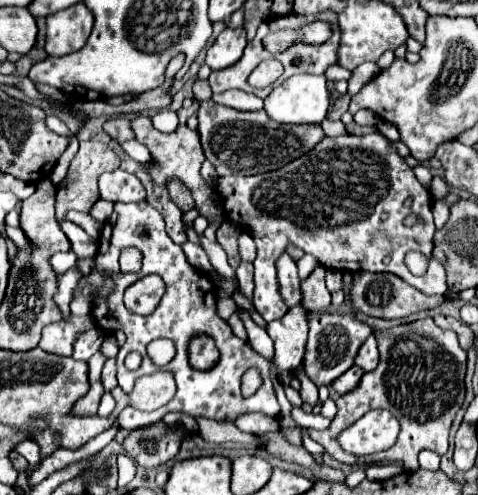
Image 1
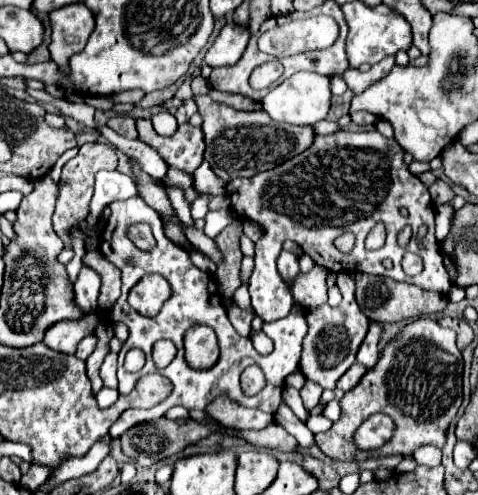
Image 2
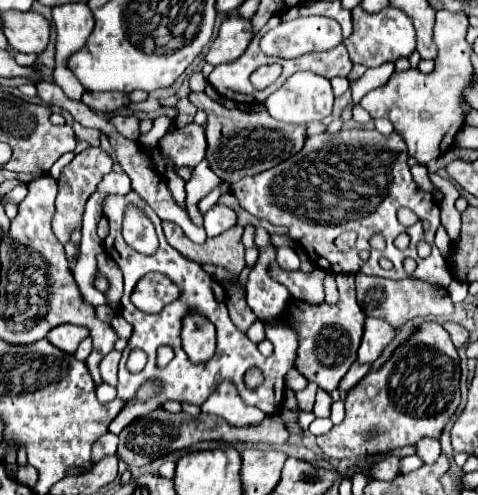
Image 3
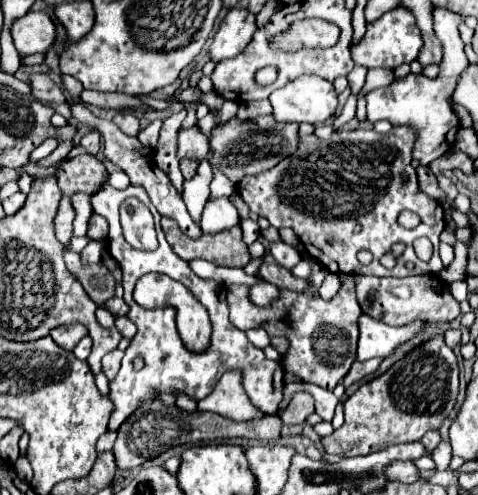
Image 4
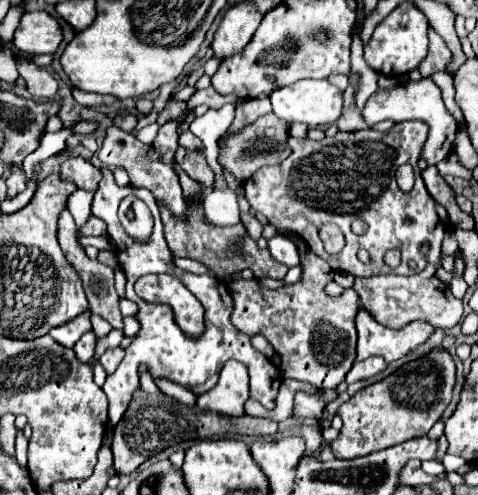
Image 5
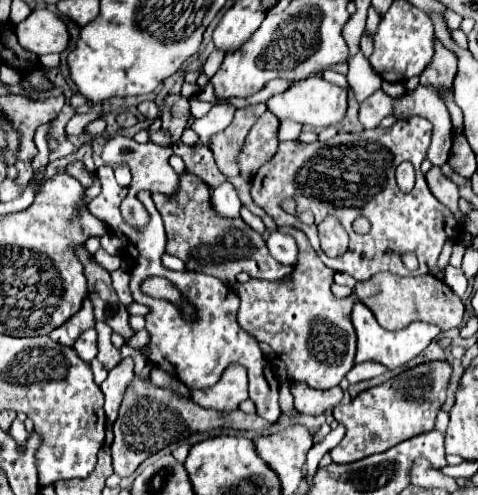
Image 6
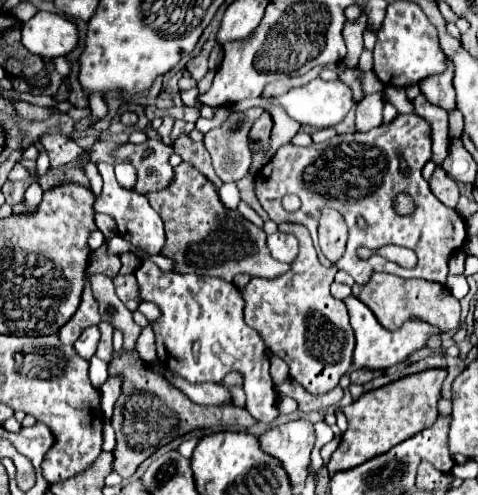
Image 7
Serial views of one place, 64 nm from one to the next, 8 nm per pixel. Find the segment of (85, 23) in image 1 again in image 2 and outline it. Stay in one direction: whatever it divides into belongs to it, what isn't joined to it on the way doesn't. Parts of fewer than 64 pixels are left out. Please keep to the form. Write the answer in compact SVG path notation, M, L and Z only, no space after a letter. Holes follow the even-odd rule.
M84 2L70 4L50 12L50 26L52 26L52 42L48 46L52 60L60 66L60 70L68 70L66 62L72 54L84 50L92 30L94 30L94 16L86 8Z

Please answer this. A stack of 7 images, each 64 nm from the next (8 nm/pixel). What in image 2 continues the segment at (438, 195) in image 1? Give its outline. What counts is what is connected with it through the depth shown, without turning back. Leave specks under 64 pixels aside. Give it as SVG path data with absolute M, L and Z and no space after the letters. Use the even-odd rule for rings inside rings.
M437 179L429 188L429 193L432 198L433 204L435 206L439 206L441 204L451 202L455 196L450 185L442 181L441 179Z

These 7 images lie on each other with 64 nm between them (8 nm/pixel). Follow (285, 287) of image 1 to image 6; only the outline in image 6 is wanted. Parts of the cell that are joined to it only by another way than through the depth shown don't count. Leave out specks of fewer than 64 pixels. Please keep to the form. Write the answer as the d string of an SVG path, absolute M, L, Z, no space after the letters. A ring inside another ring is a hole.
M274 232L274 234L268 236L266 246L268 246L270 254L272 254L280 264L296 266L296 260L298 260L298 248L296 248L296 242L294 242L292 236L282 234L282 232Z

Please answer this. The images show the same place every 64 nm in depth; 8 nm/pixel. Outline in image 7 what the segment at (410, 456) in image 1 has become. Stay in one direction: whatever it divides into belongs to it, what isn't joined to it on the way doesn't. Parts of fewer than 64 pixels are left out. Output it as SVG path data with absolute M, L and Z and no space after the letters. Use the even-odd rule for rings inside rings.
M428 368L410 376L404 376L400 380L394 380L382 388L364 392L358 400L354 400L350 406L340 408L348 420L348 430L342 436L336 452L330 456L328 470L348 470L364 460L370 460L378 454L384 454L392 446L396 446L400 440L406 440L408 436L414 436L416 432L422 432L424 428L430 428L438 418L438 400L442 392L442 382L446 378L446 368Z

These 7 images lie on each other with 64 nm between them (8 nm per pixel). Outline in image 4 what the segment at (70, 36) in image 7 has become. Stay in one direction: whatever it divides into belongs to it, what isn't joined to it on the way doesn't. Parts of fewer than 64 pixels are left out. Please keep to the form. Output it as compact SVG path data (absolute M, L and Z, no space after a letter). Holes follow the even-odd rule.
M28 12L12 24L12 40L20 56L48 52L56 40L54 22L46 12Z

